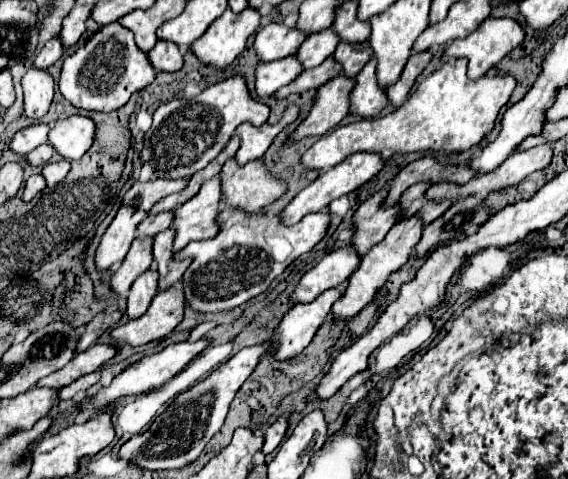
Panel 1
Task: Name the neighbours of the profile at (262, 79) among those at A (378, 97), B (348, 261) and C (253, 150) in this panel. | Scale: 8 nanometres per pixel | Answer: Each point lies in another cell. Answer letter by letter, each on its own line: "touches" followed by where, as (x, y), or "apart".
A: apart
B: apart
C: apart

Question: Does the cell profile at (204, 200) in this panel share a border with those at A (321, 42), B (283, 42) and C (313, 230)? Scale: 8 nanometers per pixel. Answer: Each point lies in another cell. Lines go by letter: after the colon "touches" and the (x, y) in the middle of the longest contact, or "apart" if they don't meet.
A: apart
B: apart
C: touches (204, 238)

